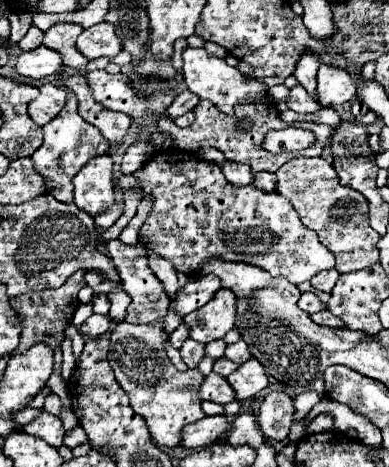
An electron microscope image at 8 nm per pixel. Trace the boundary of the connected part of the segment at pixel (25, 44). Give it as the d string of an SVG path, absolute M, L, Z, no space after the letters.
M29 28L27 36L17 44L23 52L27 50L33 50L33 48L39 48L43 44L43 32L39 28Z

